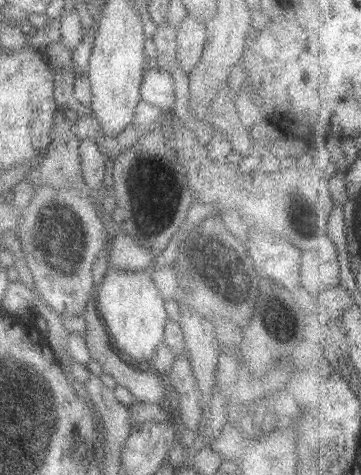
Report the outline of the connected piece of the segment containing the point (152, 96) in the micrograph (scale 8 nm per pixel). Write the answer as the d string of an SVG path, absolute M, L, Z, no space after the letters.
M159 68L142 73L139 98L142 98L144 102L148 102L156 108L168 108L168 106L172 106L172 90L170 72Z

